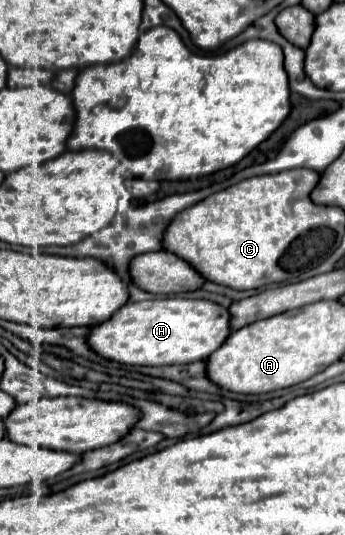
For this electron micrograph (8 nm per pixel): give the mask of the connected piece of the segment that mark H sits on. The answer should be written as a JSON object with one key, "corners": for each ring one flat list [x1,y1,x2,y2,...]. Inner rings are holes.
{"corners":[[184,296,125,303,111,319,91,327,87,345,101,357,121,365,179,365,205,361,229,335,227,309]]}

